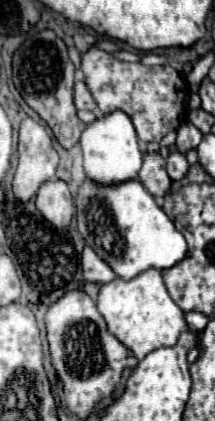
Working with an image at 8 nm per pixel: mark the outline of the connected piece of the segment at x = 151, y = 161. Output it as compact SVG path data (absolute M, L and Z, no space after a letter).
M159 152L143 156L143 168L139 172L139 182L155 196L163 198L171 188L171 178L165 172L165 160Z

